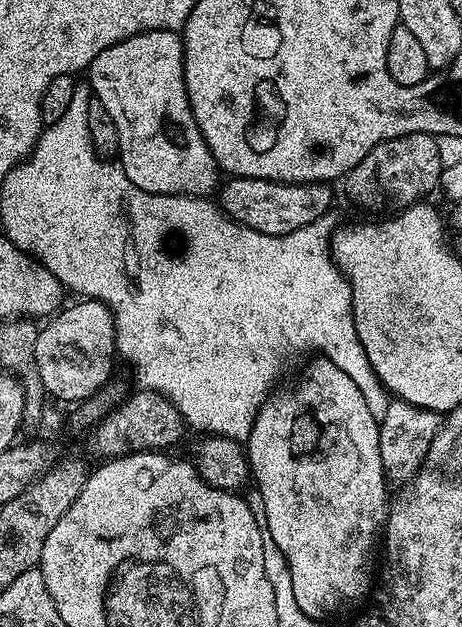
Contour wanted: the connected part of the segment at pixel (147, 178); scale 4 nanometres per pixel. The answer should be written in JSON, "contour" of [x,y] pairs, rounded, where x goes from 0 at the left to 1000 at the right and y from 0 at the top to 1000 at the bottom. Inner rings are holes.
{"contour":[[[314,48],[234,73],[206,89],[188,123],[199,155],[221,163],[249,195],[249,211],[255,212],[251,250],[275,287],[284,287],[292,300],[310,300],[320,309],[405,309],[411,316],[439,316],[472,301],[474,266],[409,171],[400,139],[400,69],[385,49]]]}

